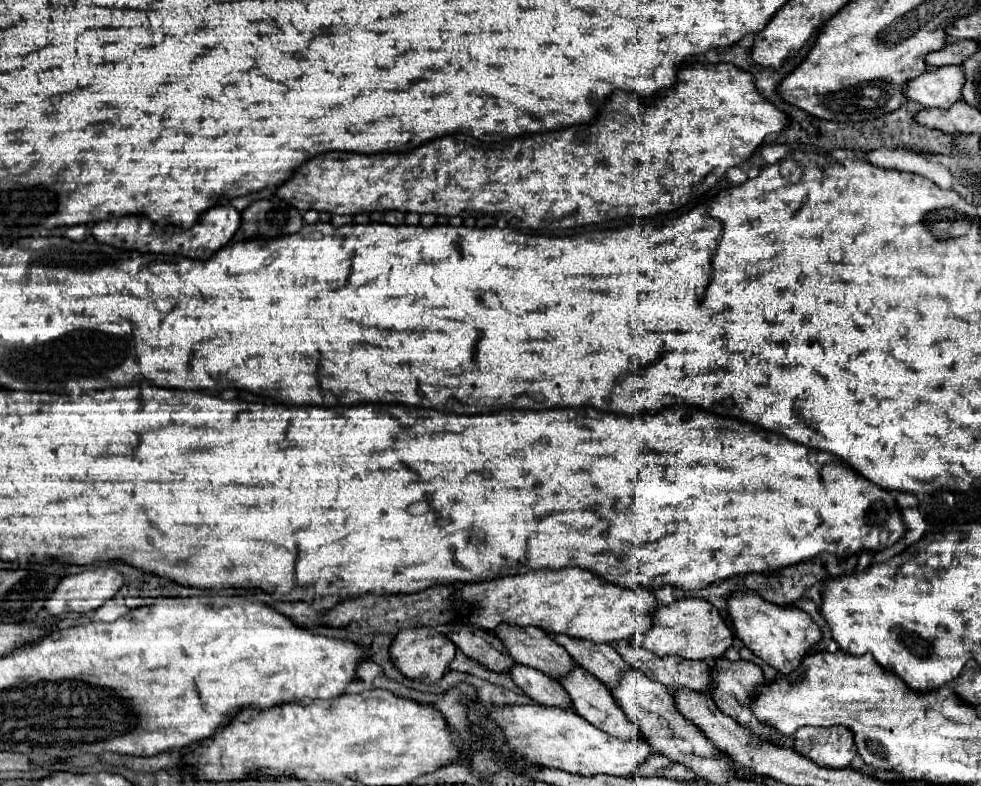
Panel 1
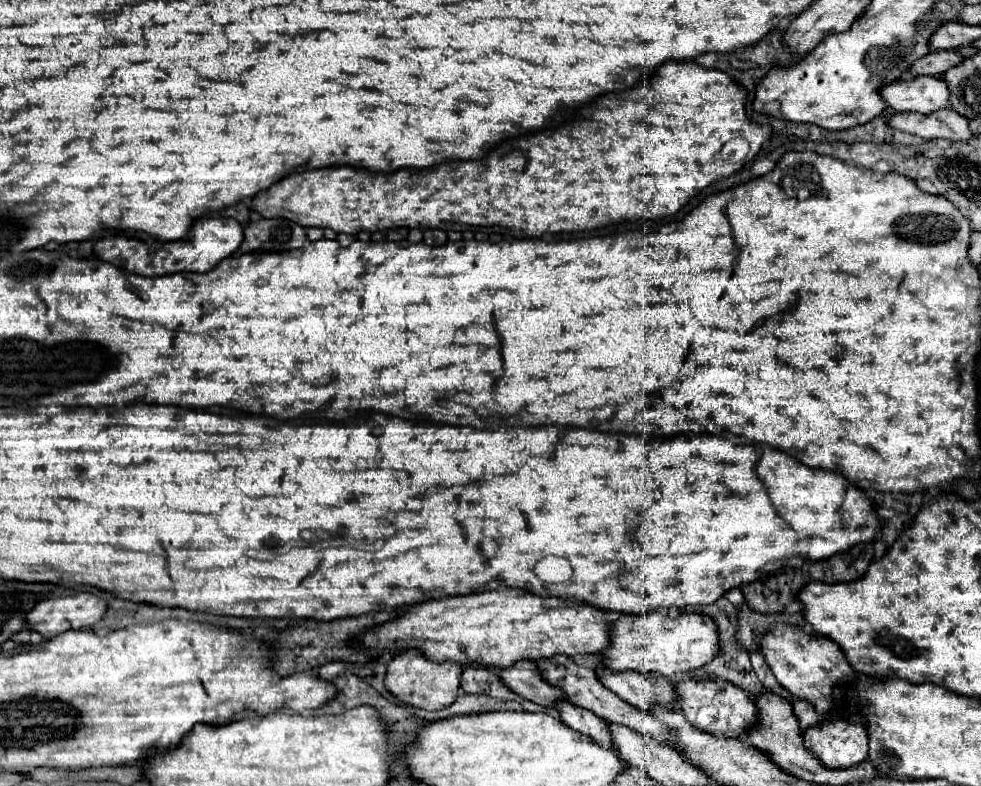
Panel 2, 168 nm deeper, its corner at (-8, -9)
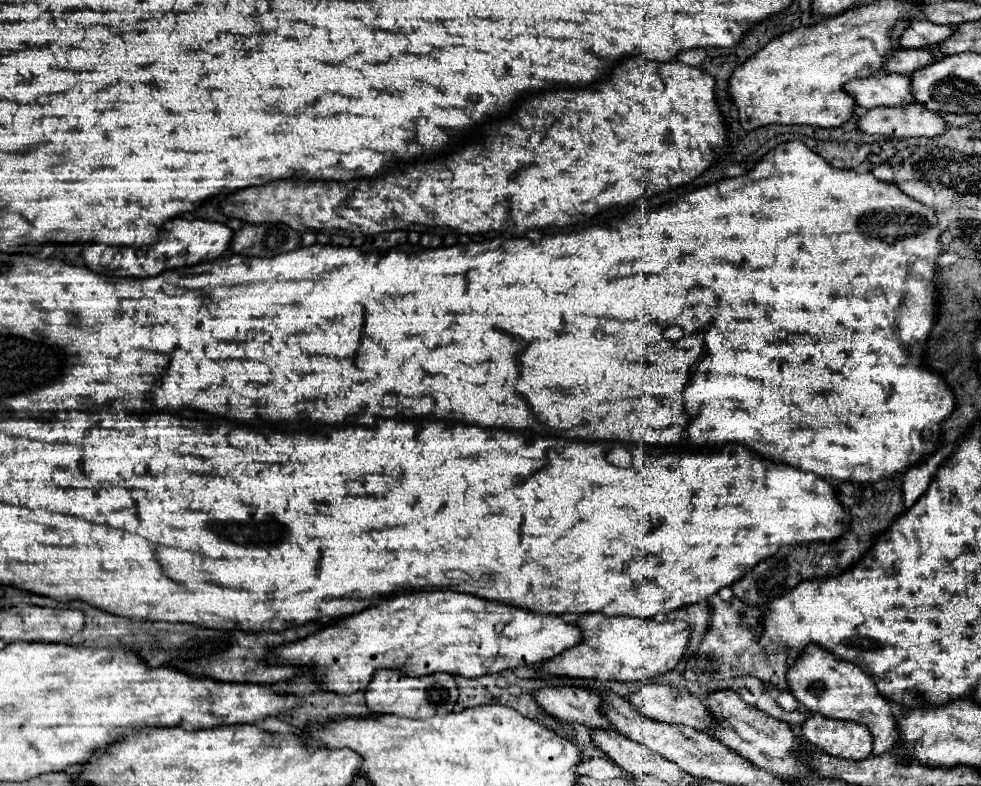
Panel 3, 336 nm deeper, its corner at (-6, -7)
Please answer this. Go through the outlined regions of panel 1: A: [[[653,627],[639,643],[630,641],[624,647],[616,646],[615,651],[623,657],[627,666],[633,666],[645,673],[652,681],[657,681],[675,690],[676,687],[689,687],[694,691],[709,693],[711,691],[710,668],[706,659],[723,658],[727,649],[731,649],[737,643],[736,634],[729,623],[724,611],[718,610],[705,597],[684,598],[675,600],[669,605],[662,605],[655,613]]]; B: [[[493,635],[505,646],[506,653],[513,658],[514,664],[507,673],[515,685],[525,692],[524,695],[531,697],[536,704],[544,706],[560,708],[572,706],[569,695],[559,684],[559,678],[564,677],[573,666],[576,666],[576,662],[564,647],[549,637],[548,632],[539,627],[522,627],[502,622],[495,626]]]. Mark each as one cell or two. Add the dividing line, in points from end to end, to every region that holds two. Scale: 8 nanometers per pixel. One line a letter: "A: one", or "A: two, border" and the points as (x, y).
A: two, border (638, 644), (659, 655), (677, 655), (683, 658), (705, 660)
B: two, border (514, 662), (539, 668), (558, 680)

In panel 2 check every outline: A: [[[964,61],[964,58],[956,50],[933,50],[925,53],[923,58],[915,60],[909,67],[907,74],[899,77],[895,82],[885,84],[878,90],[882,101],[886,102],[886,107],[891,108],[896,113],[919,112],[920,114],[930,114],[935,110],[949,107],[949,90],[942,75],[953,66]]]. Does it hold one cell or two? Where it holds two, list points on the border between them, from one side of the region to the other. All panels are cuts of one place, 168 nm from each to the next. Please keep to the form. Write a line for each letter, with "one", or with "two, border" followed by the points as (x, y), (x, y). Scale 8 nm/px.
A: two, border (906, 75), (926, 74), (941, 77)

